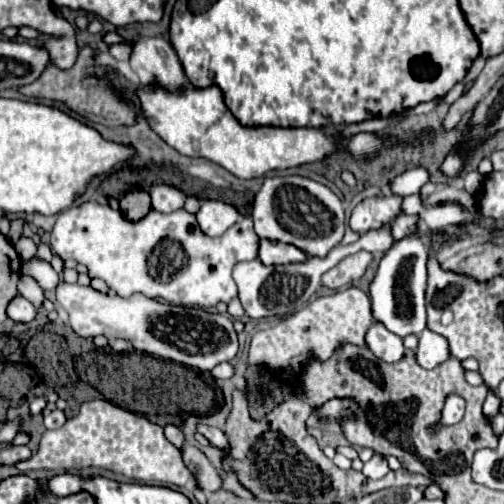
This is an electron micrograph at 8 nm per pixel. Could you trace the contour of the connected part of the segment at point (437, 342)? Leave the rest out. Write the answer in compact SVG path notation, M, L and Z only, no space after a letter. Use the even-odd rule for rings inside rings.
M426 328L420 334L420 344L418 344L418 350L416 350L416 362L422 368L432 370L448 358L450 358L450 350L448 350L446 338Z

